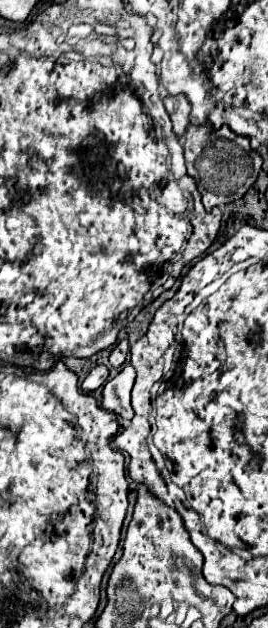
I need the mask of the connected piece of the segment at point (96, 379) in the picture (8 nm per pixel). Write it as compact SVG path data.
M97 365L95 369L91 369L91 373L85 377L85 381L83 381L83 389L85 391L95 391L95 389L99 389L105 381L107 381L107 377L109 377L109 369L105 367L105 365Z

